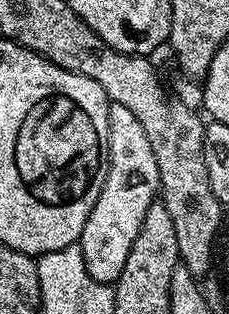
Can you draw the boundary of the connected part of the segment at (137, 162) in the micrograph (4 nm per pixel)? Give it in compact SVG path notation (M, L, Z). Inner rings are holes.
M109 104L108 174L98 195L98 203L94 203L94 211L90 211L90 219L86 219L86 227L82 227L78 242L86 271L98 279L98 283L112 285L120 278L126 267L126 255L130 255L130 247L134 247L134 239L138 239L142 219L146 219L146 211L150 211L152 204L157 201L159 192L158 163L154 159L154 147L150 147L150 139L146 139L146 131L142 131L142 123L138 123L137 117L126 107Z

